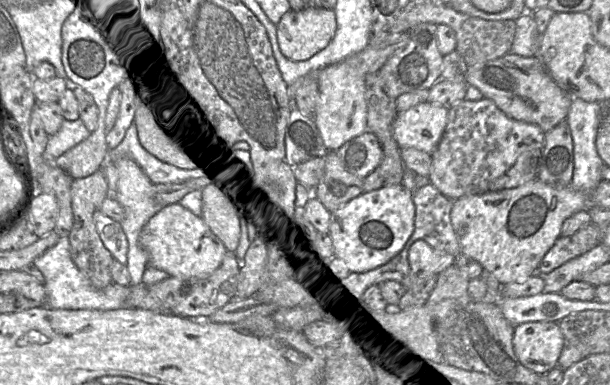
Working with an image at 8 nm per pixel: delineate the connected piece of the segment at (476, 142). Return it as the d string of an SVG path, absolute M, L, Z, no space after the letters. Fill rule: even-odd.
M486 97L480 100L463 99L449 108L444 133L431 154L429 181L451 200L519 187L537 178L537 169L530 172L530 160L531 156L539 159L542 156L544 136L545 133L539 126L509 118Z

